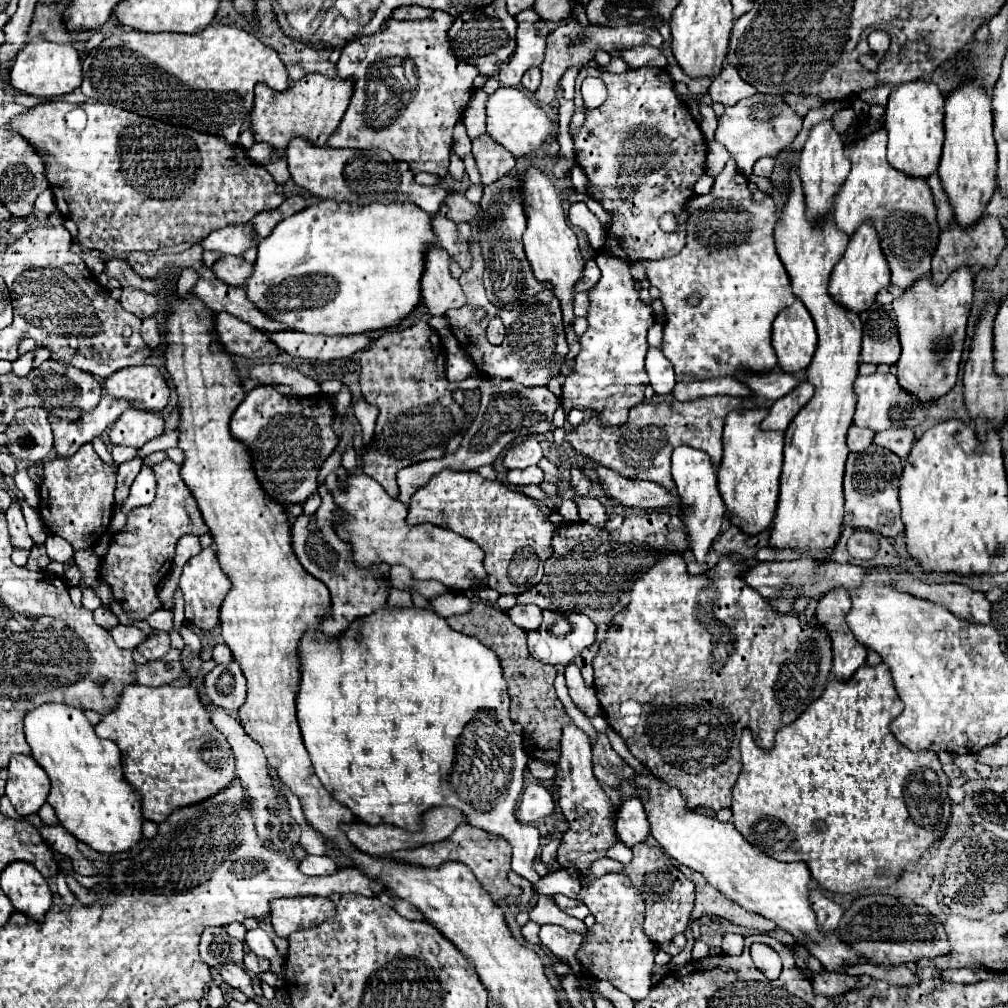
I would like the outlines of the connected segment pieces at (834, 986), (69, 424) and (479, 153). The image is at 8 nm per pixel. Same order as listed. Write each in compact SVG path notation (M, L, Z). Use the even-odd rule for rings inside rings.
M817 973L813 979L813 991L819 995L843 995L857 985L857 977L847 973Z
M103 395L99 405L87 415L81 415L77 421L59 419L57 415L51 413L49 421L53 427L53 435L55 435L57 455L61 457L75 455L75 451L81 445L89 443L93 437L107 431L119 419L119 415L129 407L131 405L125 399L113 399L109 395Z
M487 133L473 141L473 155L481 173L483 185L505 177L515 167L515 157L495 143Z

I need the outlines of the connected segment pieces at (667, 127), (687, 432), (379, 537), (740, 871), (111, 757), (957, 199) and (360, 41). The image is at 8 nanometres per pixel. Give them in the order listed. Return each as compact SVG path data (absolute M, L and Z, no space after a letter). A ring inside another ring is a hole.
M647 65L641 69L625 71L621 75L613 75L601 69L585 67L577 75L573 103L575 109L585 109L585 121L581 129L571 133L575 143L575 161L587 175L591 189L603 193L603 199L599 203L611 215L611 225L607 229L609 233L605 235L607 237L605 251L619 259L627 259L629 263L665 259L679 253L683 249L685 233L687 233L687 199L695 195L693 185L705 173L707 143L699 129L699 123L691 117L687 103L683 103L675 93L667 69ZM589 75L603 79L609 91L607 101L591 111L585 109L581 99L581 81ZM667 211L677 215L679 227L675 233L665 233L659 227L659 217Z
M715 395L701 397L695 401L645 401L629 411L629 421L621 427L599 427L597 419L583 421L571 433L567 433L567 441L579 453L595 459L597 463L617 471L625 477L645 479L653 483L661 483L667 491L671 491L671 451L679 445L689 445L705 451L711 457L711 463L719 467L723 445L721 433L725 425L727 413L733 409L743 409L745 401L741 397Z
M329 473L325 485L343 511L341 523L335 523L335 531L343 541L351 543L357 567L371 567L373 563L405 565L415 579L435 579L453 591L487 587L483 551L477 543L437 525L407 527L408 506L399 499L391 499L385 489L365 473L347 473L343 485L335 473Z
M635 773L631 781L623 781L619 787L619 795L621 799L639 797L643 801L651 819L651 835L669 857L685 867L691 867L693 871L699 871L707 879L707 883L717 887L725 897L739 903L747 911L771 919L781 929L789 931L797 941L807 939L803 943L805 949L823 963L825 971L841 971L847 963L857 961L855 949L841 943L837 933L823 935L817 929L807 889L811 877L807 875L809 869L803 861L781 863L767 857L757 847L747 843L747 839L743 839L743 835L735 829L731 821L723 823L715 817L699 813L697 809L689 809L679 789L669 787L651 773ZM637 791L647 791L647 795L641 795Z
M45 703L25 717L25 737L33 759L51 781L47 803L73 837L107 855L129 851L143 839L141 797L123 775L121 751L113 741L95 735L83 711L69 705Z
M979 81L963 83L945 99L945 145L937 175L953 215L959 219L959 227L971 227L979 215L985 215L985 207L995 191L997 147L993 139L991 97Z
M433 11L431 17L421 21L393 21L383 25L383 31L375 35L357 37L347 47L337 61L337 77L353 81L351 103L337 127L329 137L327 145L333 149L385 149L395 159L407 161L411 171L427 171L439 177L447 177L449 153L453 141L453 127L461 119L465 105L473 93L473 79L479 75L475 65L463 63L447 39L449 25L455 21L453 15L445 11Z

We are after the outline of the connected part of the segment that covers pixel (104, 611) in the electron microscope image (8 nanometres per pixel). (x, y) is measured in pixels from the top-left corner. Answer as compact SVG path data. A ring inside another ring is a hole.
M101 605L99 609L93 611L93 619L95 619L103 629L111 629L111 627L115 627L115 625L119 623L117 617L113 615L113 611L111 611L109 607L105 607L105 605Z

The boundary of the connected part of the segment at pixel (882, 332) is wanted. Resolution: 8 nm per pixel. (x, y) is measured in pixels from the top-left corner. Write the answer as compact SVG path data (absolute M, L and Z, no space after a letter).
M873 303L861 315L863 323L863 349L861 359L873 365L893 365L901 355L895 313L891 305Z

